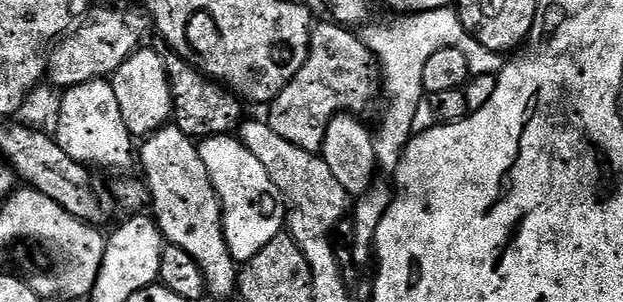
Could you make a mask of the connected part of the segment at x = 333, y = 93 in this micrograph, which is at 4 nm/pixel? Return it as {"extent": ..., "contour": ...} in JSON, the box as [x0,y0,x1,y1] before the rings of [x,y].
{"extent":[267,22,383,153],"contour":[[[318,22],[313,29],[313,40],[309,46],[309,56],[301,74],[295,76],[288,85],[268,104],[267,122],[279,137],[291,141],[314,153],[320,152],[327,125],[336,115],[348,113],[358,117],[373,107],[373,102],[383,95],[381,69],[377,58],[367,49],[360,34],[340,23]]]}

